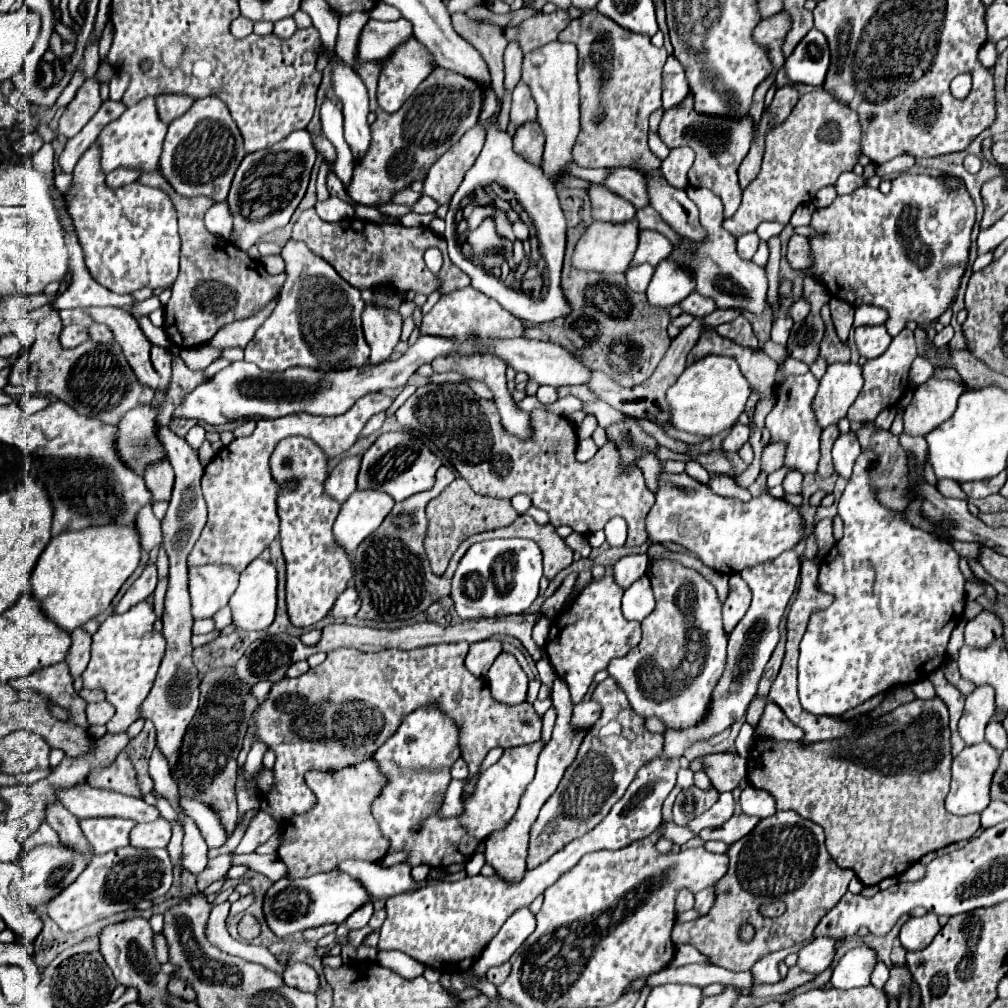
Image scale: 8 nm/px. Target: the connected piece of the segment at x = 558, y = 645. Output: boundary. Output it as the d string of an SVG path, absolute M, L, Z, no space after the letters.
M608 566L602 578L592 578L590 584L566 606L566 610L558 618L558 630L554 638L546 644L548 660L558 678L568 684L574 704L582 702L584 694L594 682L596 672L604 670L612 658L622 658L624 654L628 654L634 646L638 646L642 638L642 626L622 616L622 592L624 590L614 580L614 568Z

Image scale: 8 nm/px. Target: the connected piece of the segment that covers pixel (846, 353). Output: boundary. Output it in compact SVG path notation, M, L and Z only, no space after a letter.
M828 306L822 308L822 318L824 318L824 324L826 324L826 334L824 334L824 340L820 344L820 354L828 360L828 364L848 362L850 360L850 348L838 340Z

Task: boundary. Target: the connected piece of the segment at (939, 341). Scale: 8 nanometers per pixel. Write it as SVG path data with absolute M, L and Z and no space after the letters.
M951 325L944 326L940 332L938 332L933 340L934 346L942 347L950 344L954 336L954 328Z

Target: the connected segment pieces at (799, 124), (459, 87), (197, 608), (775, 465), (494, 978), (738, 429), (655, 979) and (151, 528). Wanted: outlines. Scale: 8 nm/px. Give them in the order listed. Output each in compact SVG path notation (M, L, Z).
M814 90L814 92L804 94L798 100L796 108L790 112L790 116L766 134L766 150L764 150L762 170L760 170L758 178L744 190L742 204L736 210L736 214L722 222L724 228L732 236L738 238L746 232L754 232L760 222L776 220L776 222L788 224L796 206L812 202L820 188L832 186L842 172L848 172L858 164L858 158L862 156L860 140L862 140L862 128L860 128L858 114L854 110L850 110L846 104L838 102L836 98L832 98L832 94L826 90Z
M368 62L358 68L358 76L364 80L364 86L370 96L370 110L378 112L378 118L370 126L372 146L364 160L354 168L354 178L348 186L348 196L352 200L374 208L390 202L390 198L402 188L410 186L416 176L418 180L424 180L434 160L438 160L472 126L476 126L482 108L482 90L476 82L456 72L436 68L396 114L388 114L376 106L380 64L382 62Z
M202 564L188 568L188 590L194 618L210 618L224 608L238 588L238 578L240 574L226 564Z
M772 442L762 454L762 468L768 474L778 470L784 464L784 454L786 454L786 442Z
M504 962L504 964L496 966L496 968L490 968L490 970L486 972L486 978L488 978L492 984L500 986L500 984L508 978L508 974L510 974L510 962Z
M738 422L732 426L728 436L722 440L722 448L732 454L732 452L738 452L742 448L742 444L746 444L746 442L748 442L748 426Z
M688 964L682 968L664 968L648 978L648 986L660 986L664 982L682 982L682 984L696 984L700 988L720 982L724 986L736 984L736 986L752 986L752 974L750 972L728 972L720 970L720 966L712 964Z
M152 506L140 508L136 514L136 528L140 530L140 540L144 550L152 550L154 546L162 544L162 532L160 532L160 520L154 516Z

